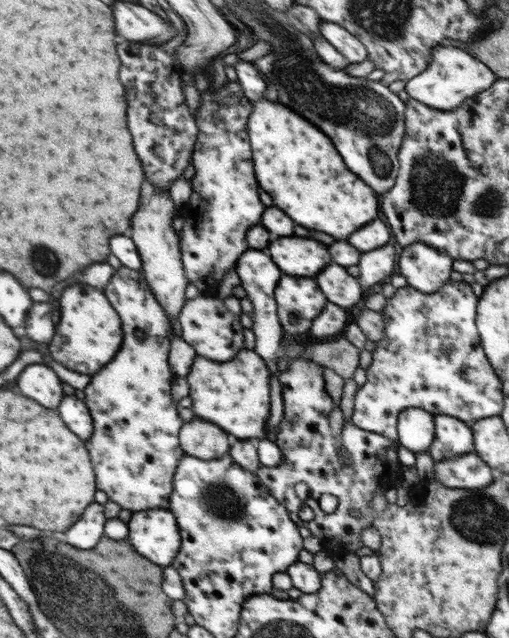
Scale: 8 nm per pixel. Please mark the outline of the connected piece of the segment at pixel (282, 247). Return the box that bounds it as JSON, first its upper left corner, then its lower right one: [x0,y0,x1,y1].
[268,237,332,277]

